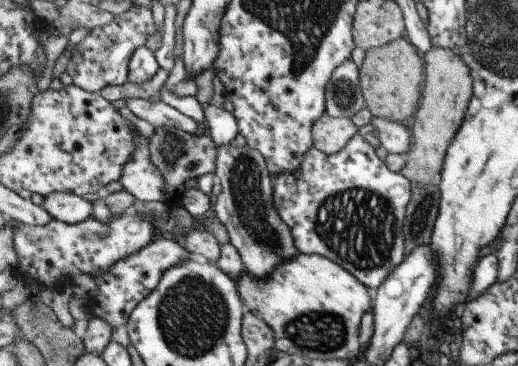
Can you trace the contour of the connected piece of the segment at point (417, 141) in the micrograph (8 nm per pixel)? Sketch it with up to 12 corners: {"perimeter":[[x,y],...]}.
{"perimeter":[[426,52],[426,82],[403,176],[440,170],[471,95],[466,64]]}

